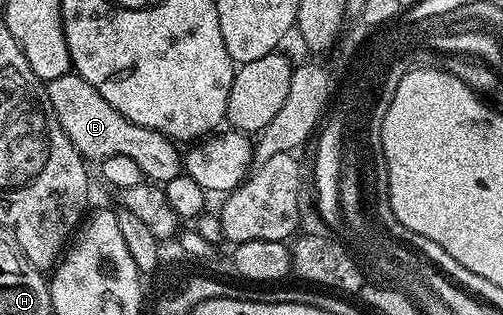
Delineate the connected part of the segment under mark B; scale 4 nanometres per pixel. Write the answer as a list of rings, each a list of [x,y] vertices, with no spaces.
[[[75,73],[55,77],[55,81],[47,84],[47,90],[59,125],[65,130],[67,137],[73,142],[82,159],[100,161],[116,155],[131,157],[131,161],[135,161],[135,165],[139,165],[139,169],[145,174],[146,180],[157,185],[163,185],[167,181],[171,181],[171,177],[182,174],[183,155],[180,150],[177,152],[178,144],[174,140],[169,139],[163,133],[155,133],[155,129],[147,129],[143,125],[135,125],[131,121],[127,121],[127,117],[123,117],[123,113],[119,113],[119,109],[107,105],[107,101],[103,101],[101,94],[91,85],[87,85],[87,81],[83,81],[83,77],[79,77]]]

